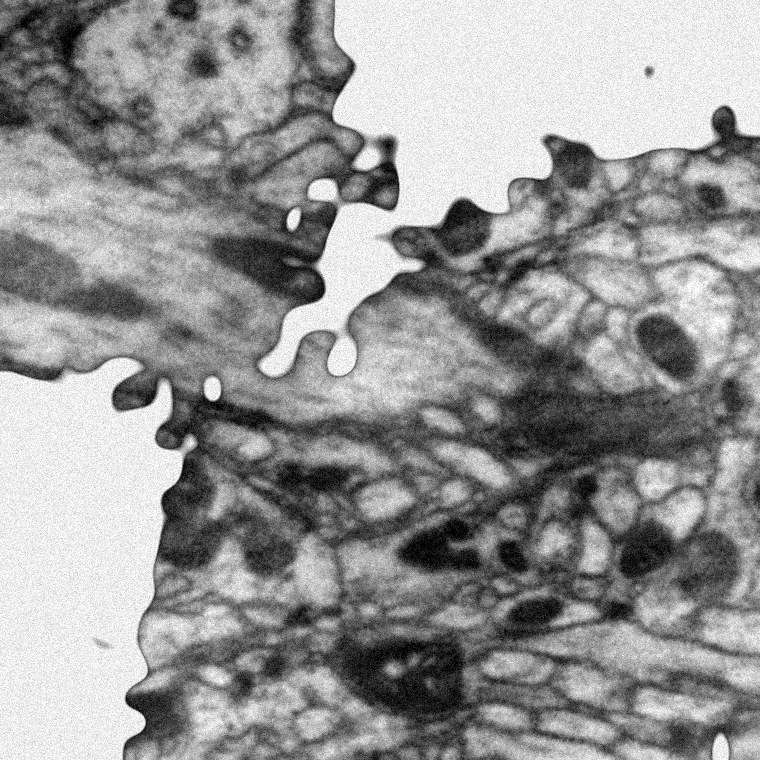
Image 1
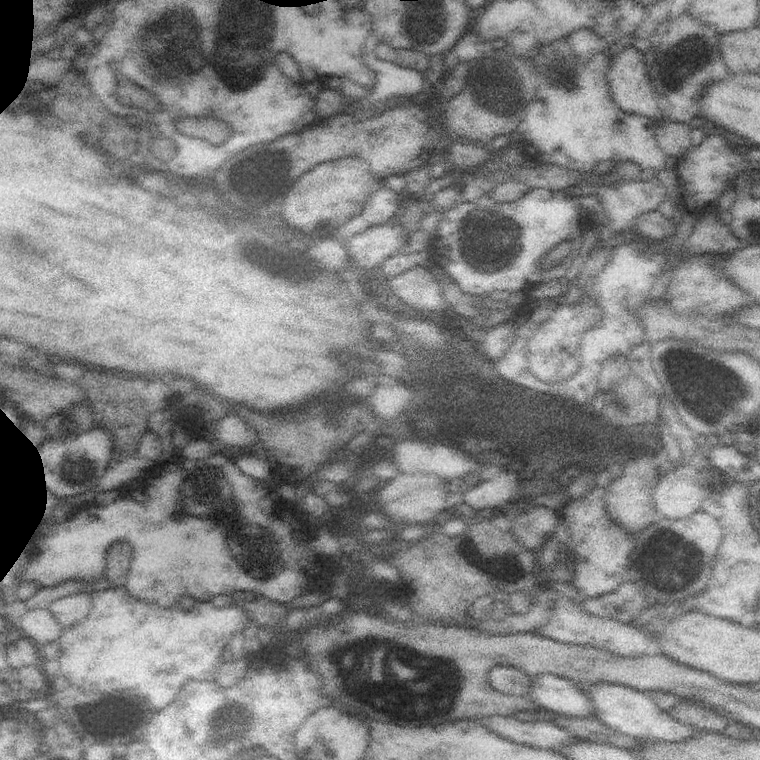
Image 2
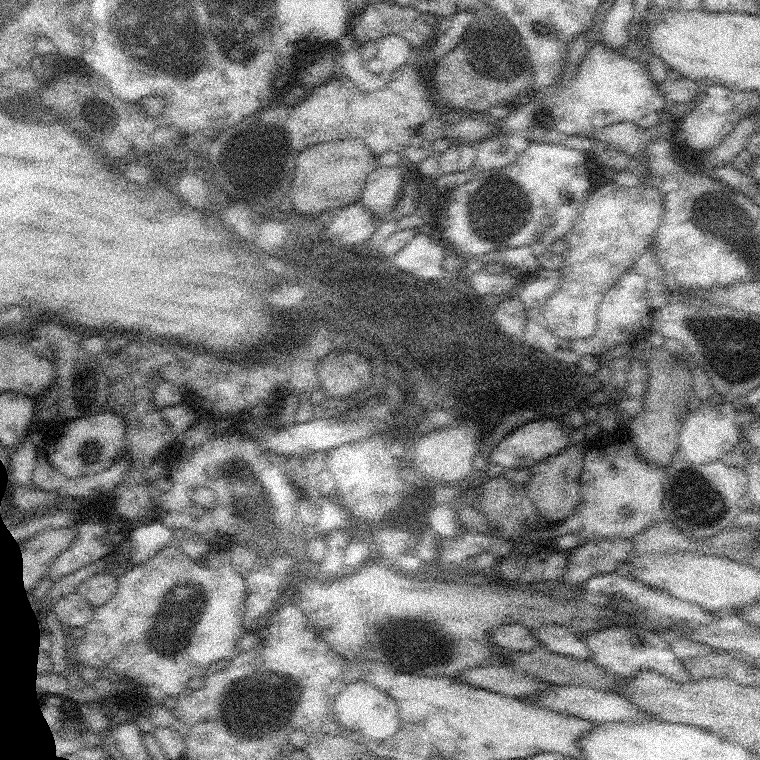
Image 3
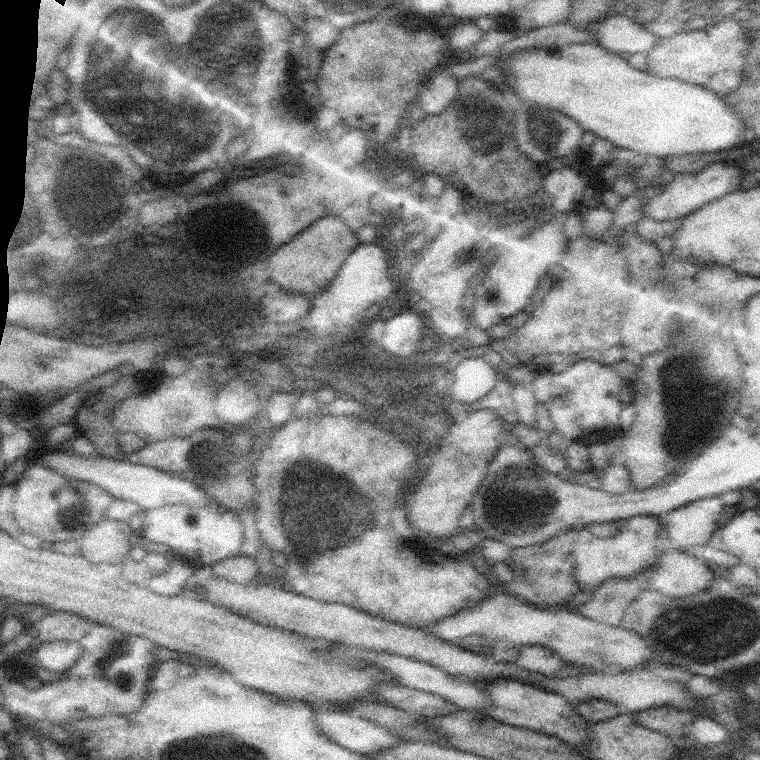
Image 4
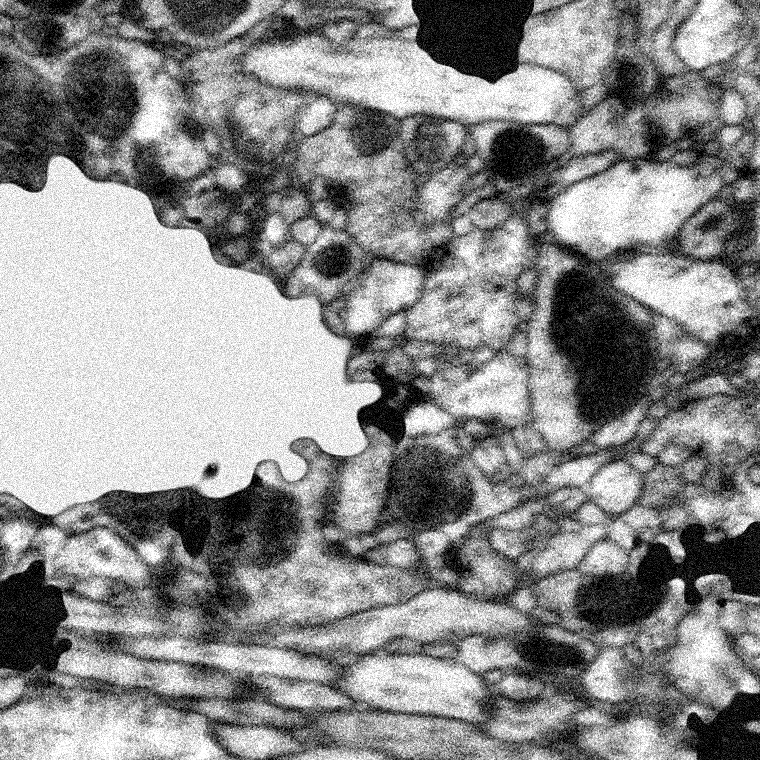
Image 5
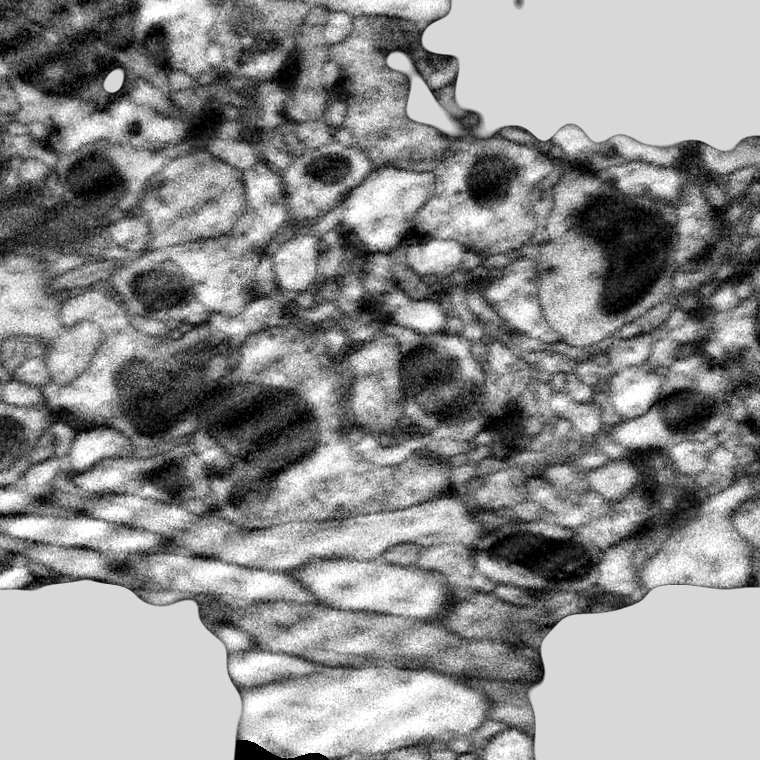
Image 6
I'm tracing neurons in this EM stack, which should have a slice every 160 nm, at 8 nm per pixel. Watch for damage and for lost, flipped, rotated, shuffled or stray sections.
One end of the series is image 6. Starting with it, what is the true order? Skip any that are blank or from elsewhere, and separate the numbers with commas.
6, 5, 4, 3, 2, 1

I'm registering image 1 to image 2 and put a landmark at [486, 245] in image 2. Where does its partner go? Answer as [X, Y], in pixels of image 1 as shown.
[459, 232]

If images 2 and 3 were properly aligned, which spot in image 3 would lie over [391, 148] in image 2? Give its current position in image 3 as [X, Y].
[393, 114]

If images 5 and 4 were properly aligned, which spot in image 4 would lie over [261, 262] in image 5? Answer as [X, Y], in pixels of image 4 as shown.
[377, 252]

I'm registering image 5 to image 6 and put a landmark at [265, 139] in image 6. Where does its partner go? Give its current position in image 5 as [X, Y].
[254, 238]

